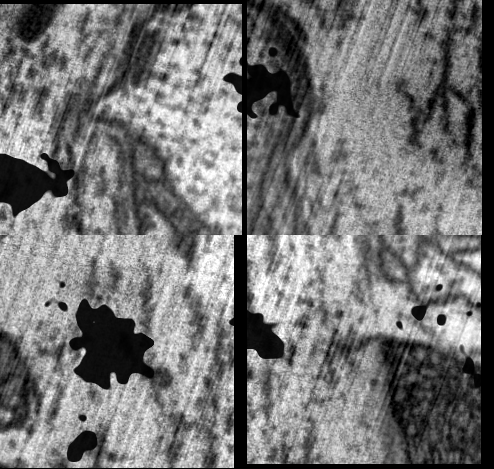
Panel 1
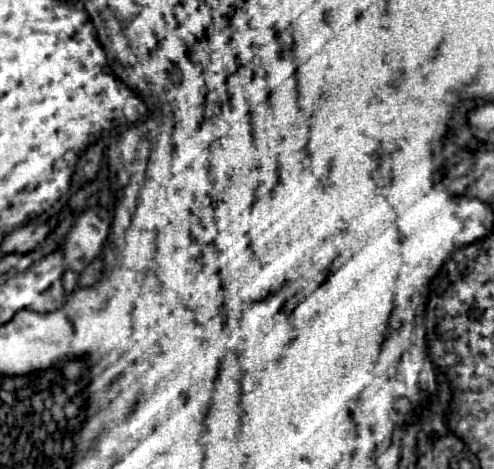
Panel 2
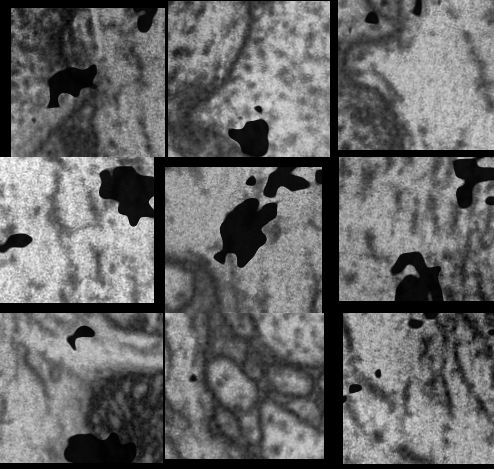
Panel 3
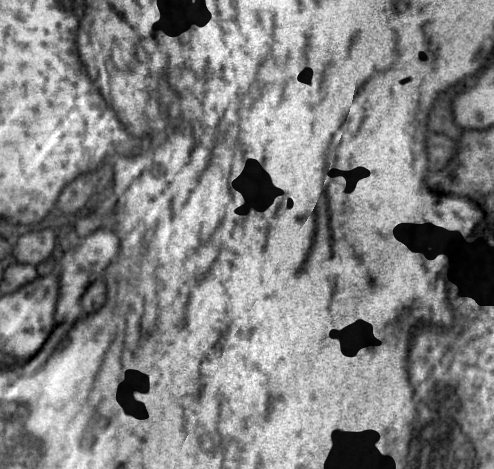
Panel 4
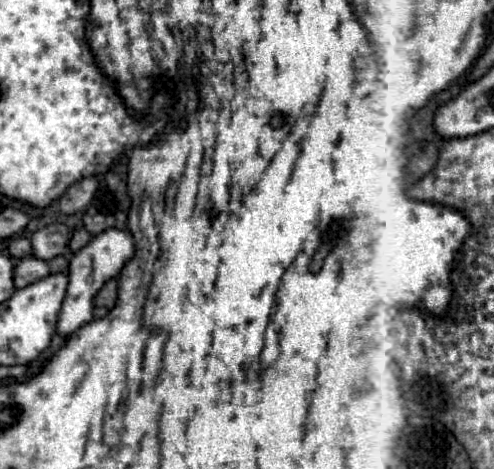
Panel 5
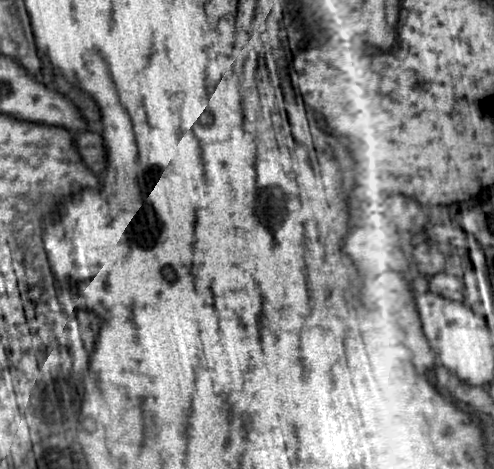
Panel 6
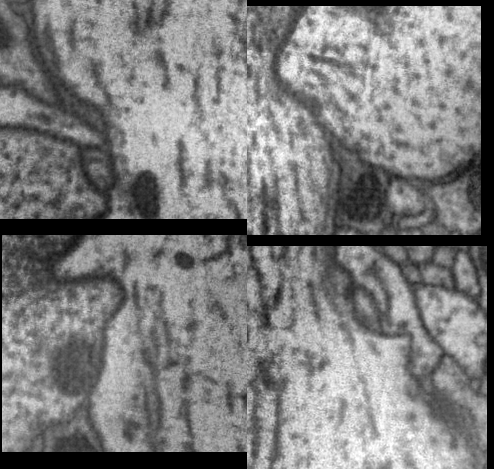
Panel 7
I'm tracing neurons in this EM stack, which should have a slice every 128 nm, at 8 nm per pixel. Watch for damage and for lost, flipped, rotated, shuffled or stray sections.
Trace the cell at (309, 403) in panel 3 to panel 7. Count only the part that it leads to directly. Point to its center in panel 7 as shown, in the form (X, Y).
(434, 275)

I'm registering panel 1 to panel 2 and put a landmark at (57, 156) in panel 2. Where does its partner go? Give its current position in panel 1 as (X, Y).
(184, 159)

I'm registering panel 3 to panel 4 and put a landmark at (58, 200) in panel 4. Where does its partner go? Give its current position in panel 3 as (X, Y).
(258, 331)

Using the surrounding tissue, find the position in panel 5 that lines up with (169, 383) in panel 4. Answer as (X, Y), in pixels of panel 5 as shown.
(175, 378)

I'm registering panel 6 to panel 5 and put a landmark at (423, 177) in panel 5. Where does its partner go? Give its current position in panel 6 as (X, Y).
(76, 161)

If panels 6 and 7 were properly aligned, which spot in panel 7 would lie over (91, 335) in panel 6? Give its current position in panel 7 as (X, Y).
(102, 312)

